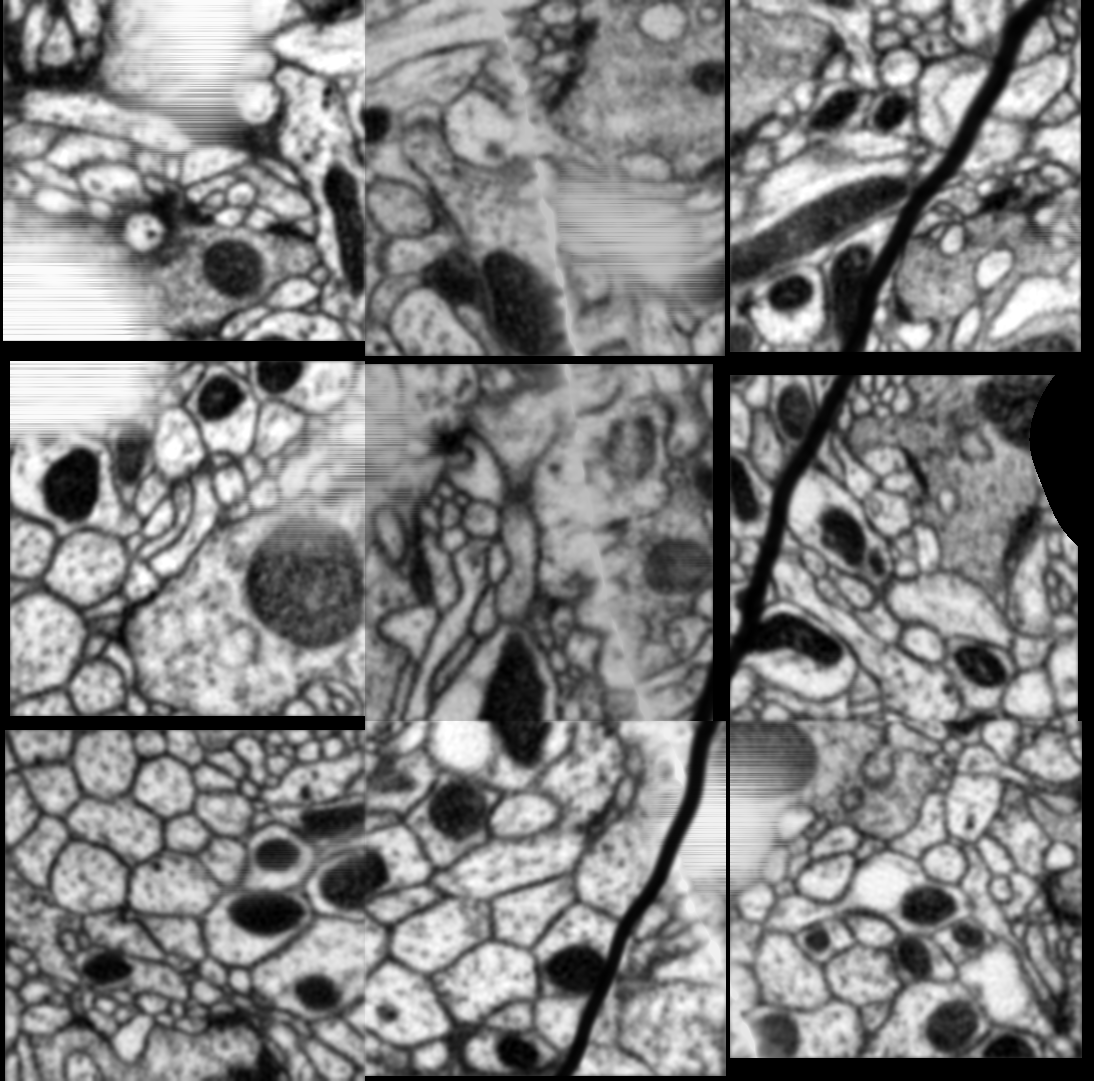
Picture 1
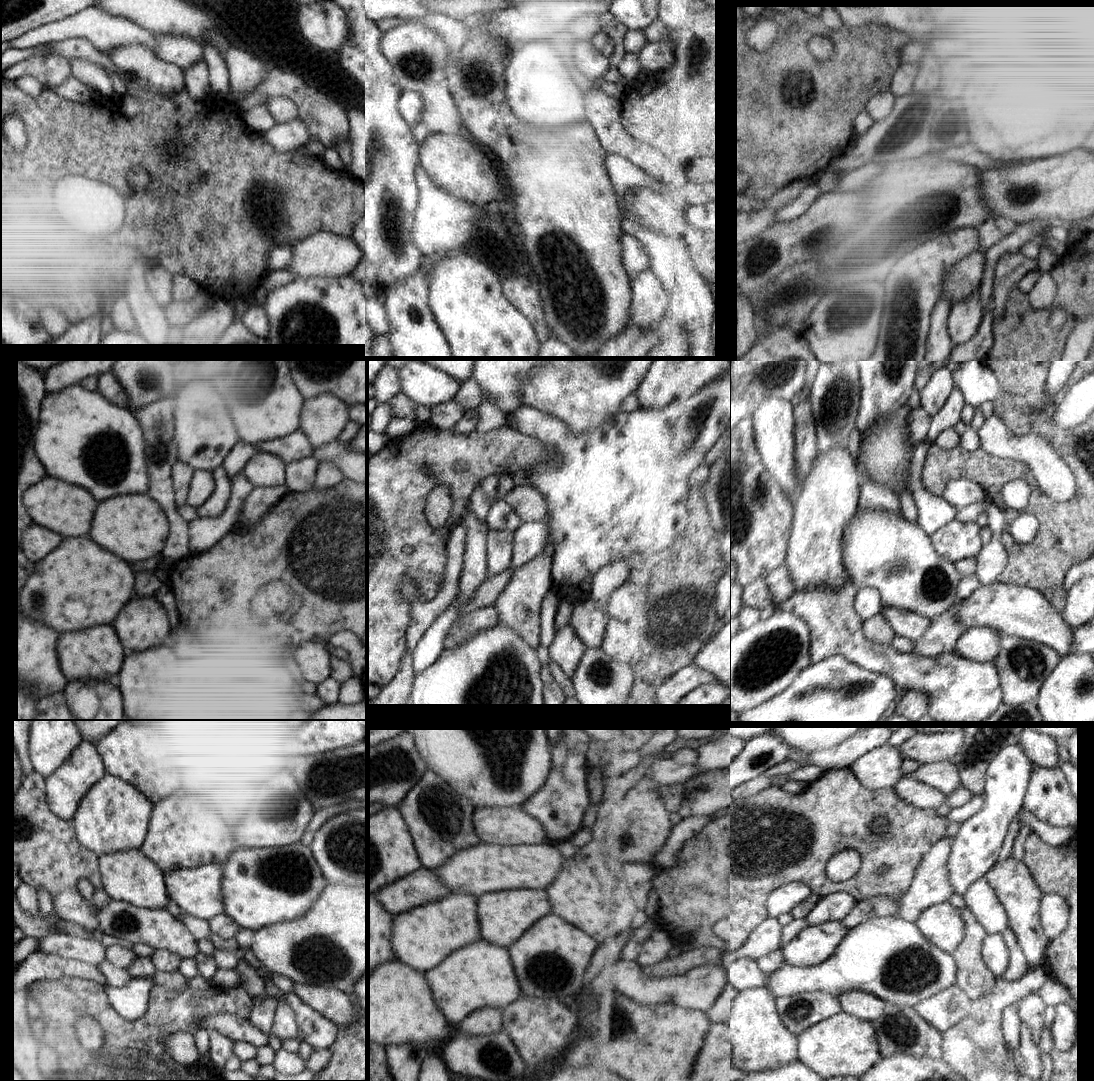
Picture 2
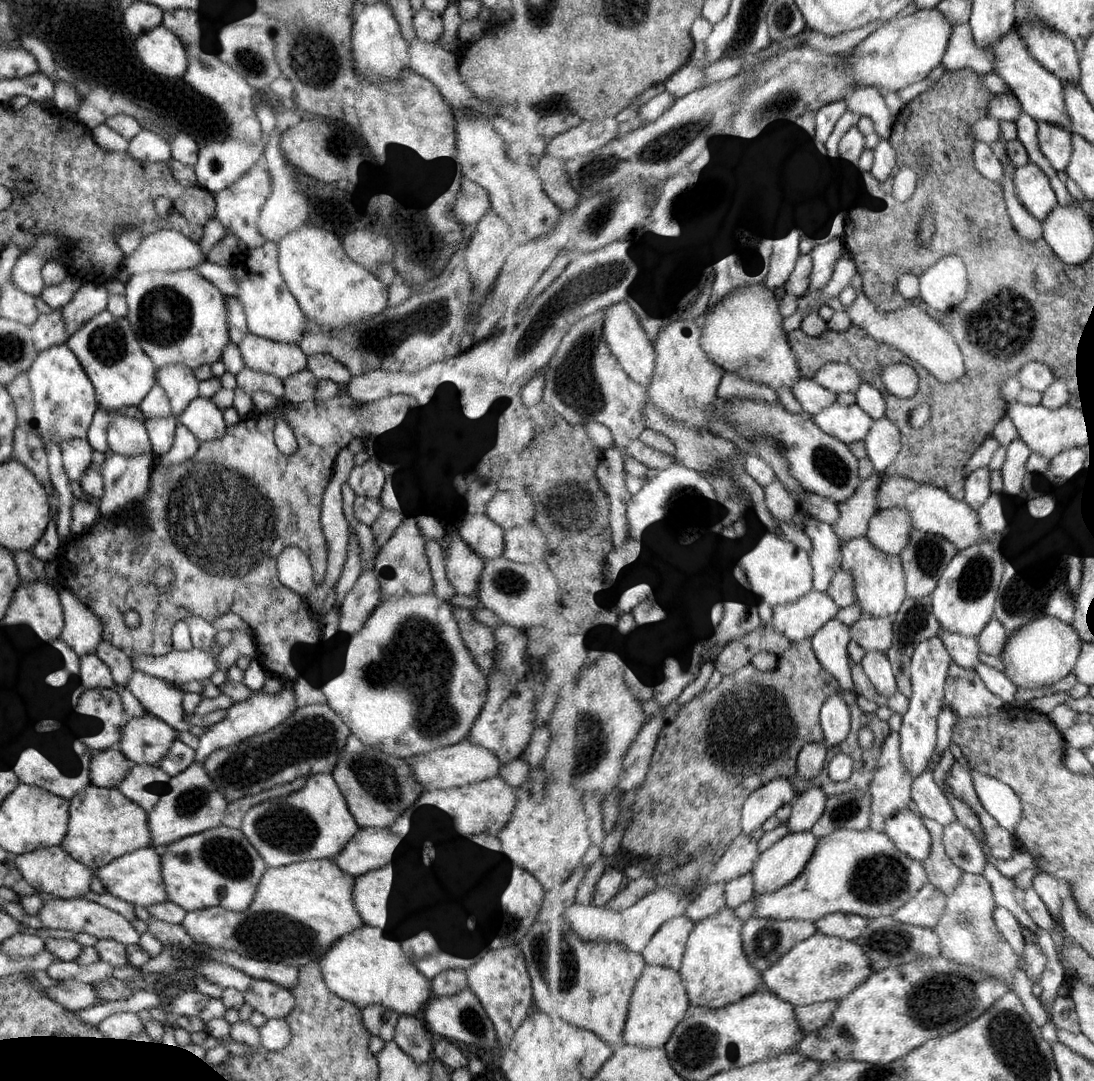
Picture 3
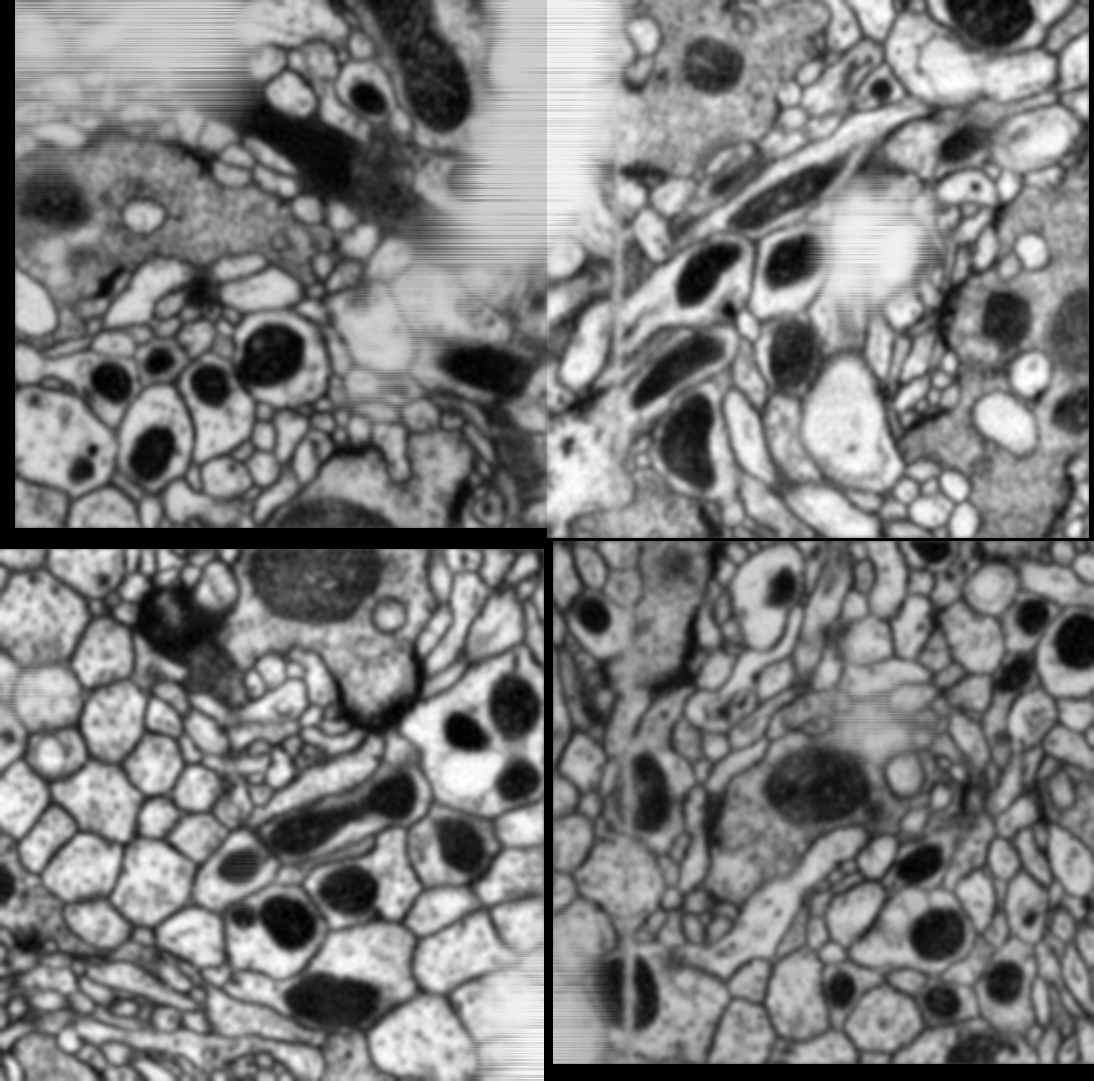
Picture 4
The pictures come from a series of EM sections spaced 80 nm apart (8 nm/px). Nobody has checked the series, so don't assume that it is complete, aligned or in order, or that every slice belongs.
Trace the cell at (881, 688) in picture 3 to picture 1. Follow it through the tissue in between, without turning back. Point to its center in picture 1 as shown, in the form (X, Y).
(931, 726)

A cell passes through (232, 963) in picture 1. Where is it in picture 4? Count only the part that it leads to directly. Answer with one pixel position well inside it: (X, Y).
(274, 931)

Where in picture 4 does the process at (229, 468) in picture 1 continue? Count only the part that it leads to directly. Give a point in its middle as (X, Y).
(225, 478)

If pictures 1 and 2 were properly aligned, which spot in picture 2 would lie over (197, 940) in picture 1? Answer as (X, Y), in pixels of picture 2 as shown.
(204, 896)

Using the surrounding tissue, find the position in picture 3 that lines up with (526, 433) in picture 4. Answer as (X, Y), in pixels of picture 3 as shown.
(400, 399)

